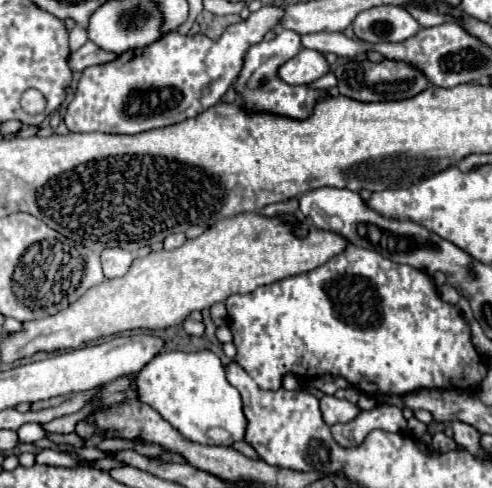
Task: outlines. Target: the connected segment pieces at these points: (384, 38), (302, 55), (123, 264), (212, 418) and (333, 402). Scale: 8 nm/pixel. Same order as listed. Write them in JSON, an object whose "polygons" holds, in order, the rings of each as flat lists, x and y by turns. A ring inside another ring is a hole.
{"polygons":[[[375,6,353,20,355,36,371,44,403,42,415,36,419,28,419,22,401,6]],[[301,48,297,56,293,56,291,60,279,66,277,74,283,82,291,86,301,86,301,84,309,84,321,78,323,74,327,74,327,70,329,70,329,64,321,52]],[[107,248,101,252,101,262,103,262,103,274,105,278,117,278,123,276,131,264,133,264,133,254,123,250,123,248]],[[163,352,145,364,133,380,137,384,137,400,159,412,161,418,187,440,197,444,222,445,222,439,213,439,214,428,227,430,229,438,223,442,225,446,235,440,243,440,245,416,241,410,241,396,227,382,225,370,213,352]],[[323,396,321,412,323,412,323,420,329,426,333,426,333,424,345,424,345,422,355,420,359,414,359,408,351,404,349,400,339,400,335,396]]]}

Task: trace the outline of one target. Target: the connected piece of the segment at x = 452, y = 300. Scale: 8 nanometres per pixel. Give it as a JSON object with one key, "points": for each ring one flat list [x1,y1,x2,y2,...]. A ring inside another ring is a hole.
{"points":[[443,284,443,286,439,286,439,294,441,294,441,298,445,300,445,302,449,302,449,304,457,304,459,302,459,292,451,286,451,284]]}

